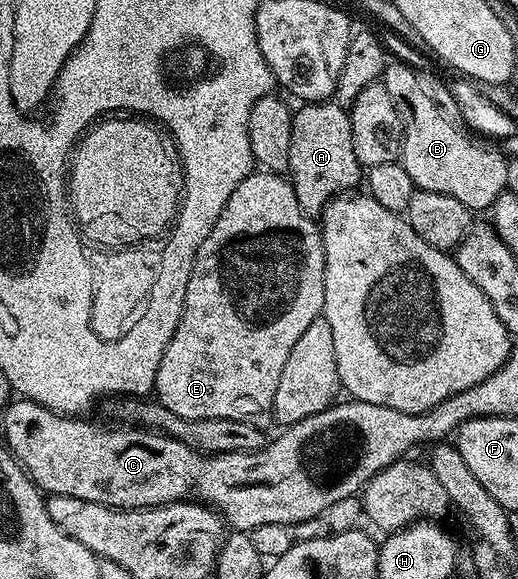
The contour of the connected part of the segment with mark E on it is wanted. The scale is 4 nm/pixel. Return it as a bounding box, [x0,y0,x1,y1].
[154,170,325,423]

